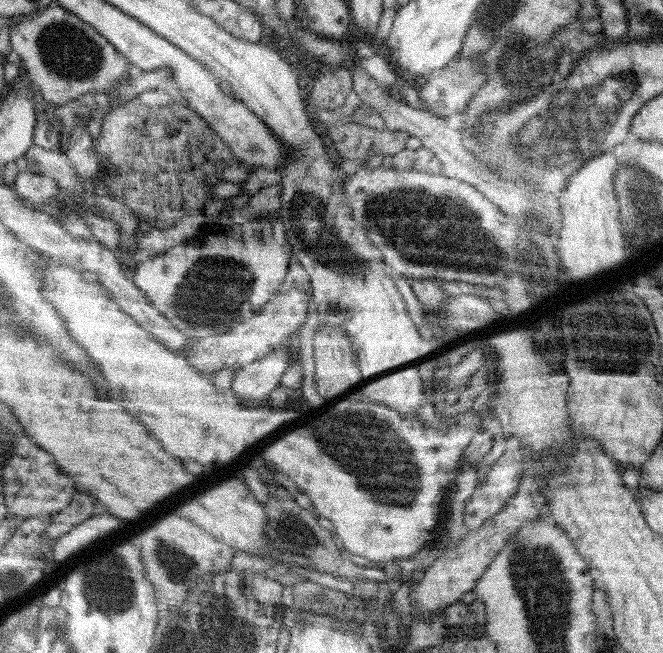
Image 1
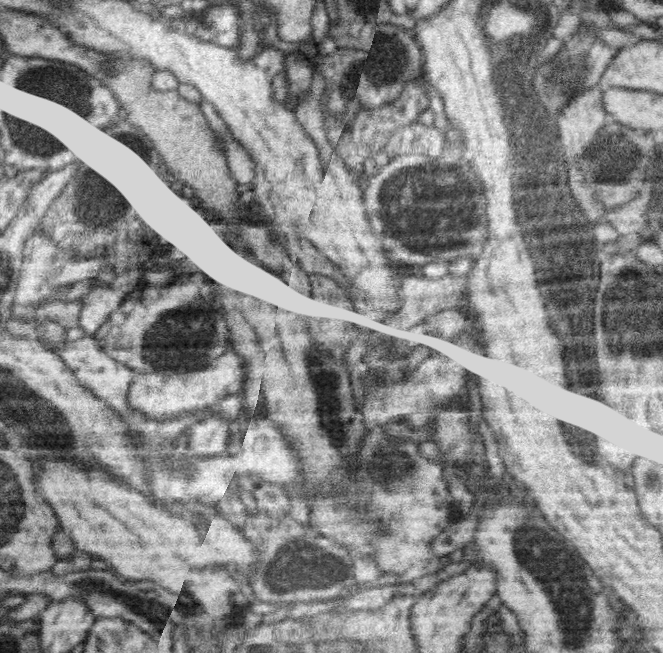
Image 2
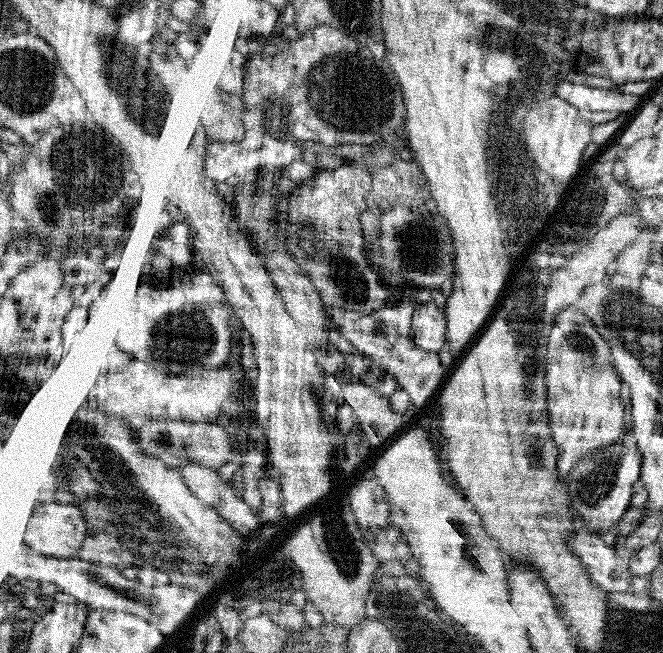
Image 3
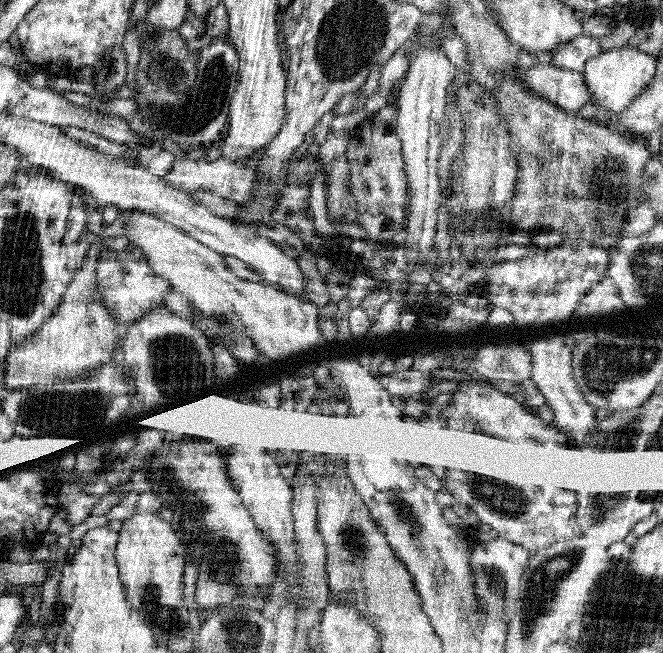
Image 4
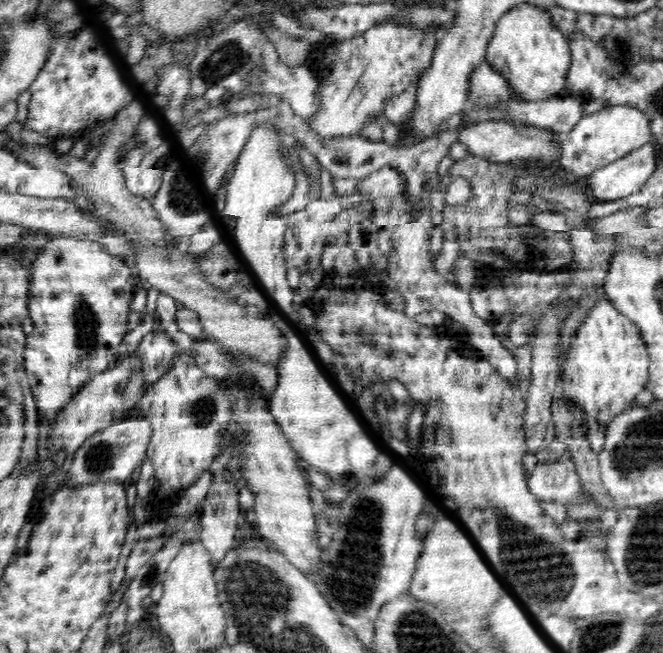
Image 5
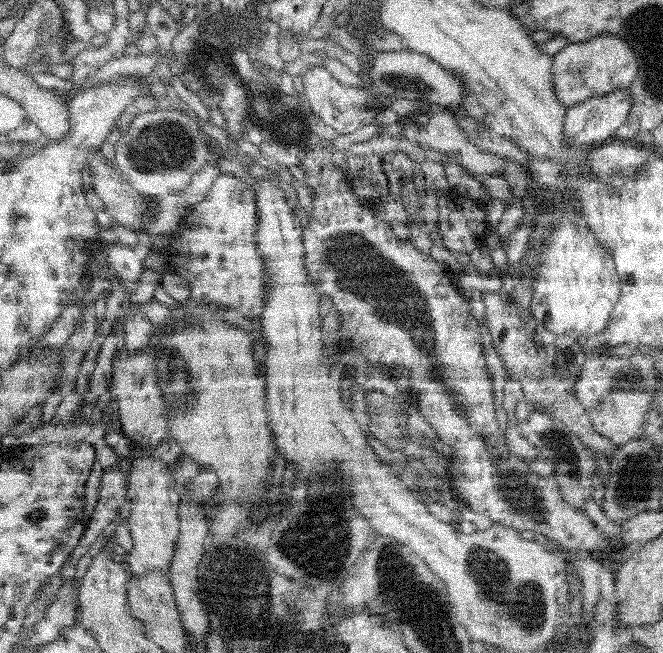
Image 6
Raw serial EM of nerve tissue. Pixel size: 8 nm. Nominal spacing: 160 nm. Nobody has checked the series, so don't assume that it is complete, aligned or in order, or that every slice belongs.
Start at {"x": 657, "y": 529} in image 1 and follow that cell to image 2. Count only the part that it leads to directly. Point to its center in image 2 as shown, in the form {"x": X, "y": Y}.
{"x": 662, "y": 501}

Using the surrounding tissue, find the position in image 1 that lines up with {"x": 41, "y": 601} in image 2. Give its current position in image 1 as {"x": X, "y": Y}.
{"x": 44, "y": 537}

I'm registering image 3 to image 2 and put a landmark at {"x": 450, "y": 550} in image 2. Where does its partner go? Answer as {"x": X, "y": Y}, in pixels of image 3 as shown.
{"x": 399, "y": 577}

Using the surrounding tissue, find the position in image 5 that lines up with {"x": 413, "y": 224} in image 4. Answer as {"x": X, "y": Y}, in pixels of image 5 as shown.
{"x": 425, "y": 270}

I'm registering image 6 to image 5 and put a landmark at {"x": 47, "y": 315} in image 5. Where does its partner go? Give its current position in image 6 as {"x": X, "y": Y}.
{"x": 10, "y": 266}

